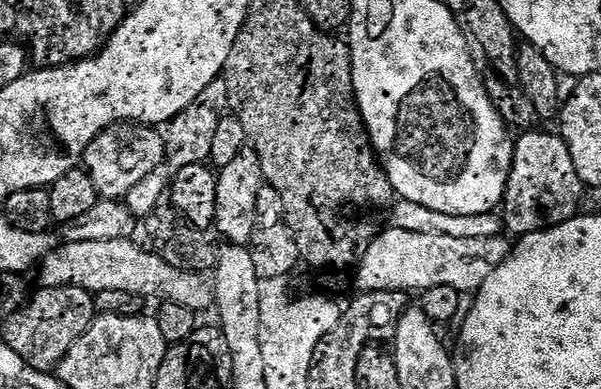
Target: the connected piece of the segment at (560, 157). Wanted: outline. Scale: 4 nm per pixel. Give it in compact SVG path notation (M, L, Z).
M524 131L515 138L512 170L502 202L503 228L523 235L540 233L572 220L580 213L582 182L563 137L541 131Z

